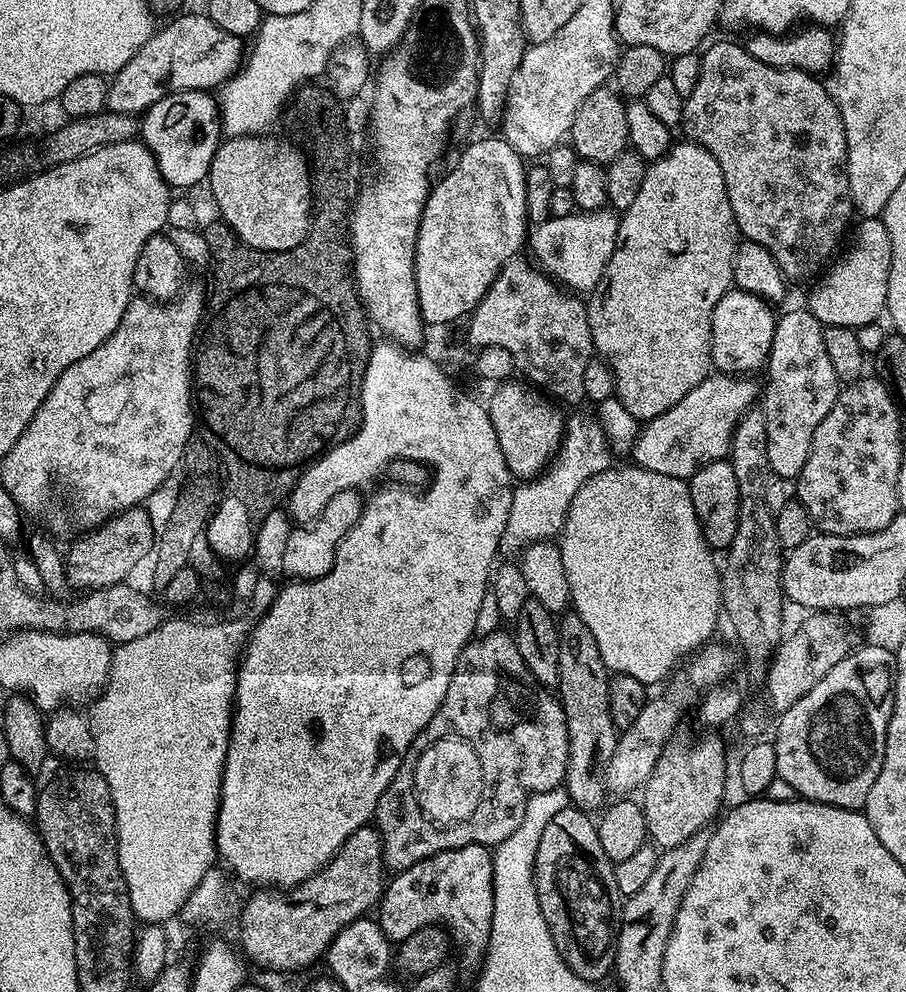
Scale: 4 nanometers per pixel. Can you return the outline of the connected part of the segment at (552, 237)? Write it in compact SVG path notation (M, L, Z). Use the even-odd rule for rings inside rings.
M576 210L571 216L551 217L535 225L526 237L526 244L529 249L532 247L531 259L557 284L576 294L588 294L598 286L606 262L614 254L619 225L615 211Z

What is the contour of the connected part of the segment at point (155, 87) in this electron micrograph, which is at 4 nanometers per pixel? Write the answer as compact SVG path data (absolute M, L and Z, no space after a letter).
M188 12L170 21L165 28L157 27L146 46L111 77L106 109L136 116L175 92L217 89L237 72L245 55L246 44L241 37L226 34L226 30L219 28L206 14L199 16L196 12Z

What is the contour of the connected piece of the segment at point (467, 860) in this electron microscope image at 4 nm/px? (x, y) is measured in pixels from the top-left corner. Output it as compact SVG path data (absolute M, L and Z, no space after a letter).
M467 844L454 850L446 850L426 858L422 862L414 862L404 872L395 873L387 881L384 894L378 905L378 923L389 941L399 942L410 938L414 930L422 930L431 924L439 924L445 929L451 943L464 948L464 960L473 966L483 961L488 950L490 930L494 918L494 890L492 889L492 852L483 844Z

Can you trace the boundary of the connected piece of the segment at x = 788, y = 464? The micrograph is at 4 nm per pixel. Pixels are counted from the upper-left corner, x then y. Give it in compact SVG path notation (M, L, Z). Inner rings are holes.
M807 307L781 311L768 351L768 381L762 384L766 454L770 471L785 478L799 477L802 466L806 466L814 430L818 422L830 414L830 406L834 406L842 387L842 382L834 374L830 357L826 355L824 330L825 326Z

